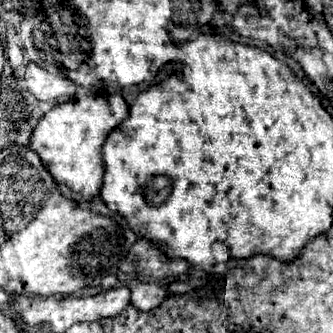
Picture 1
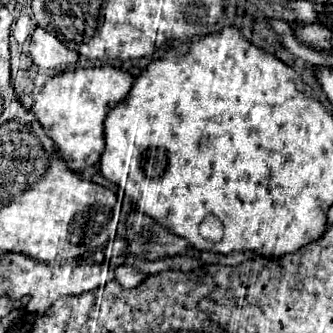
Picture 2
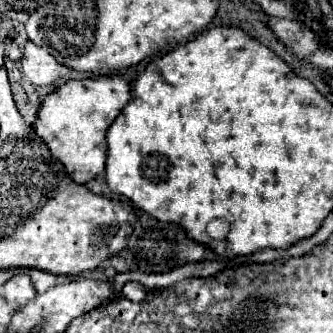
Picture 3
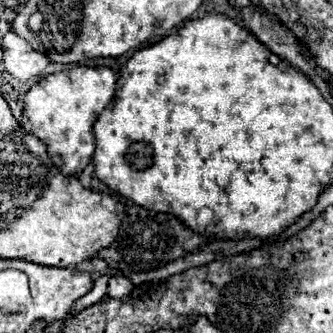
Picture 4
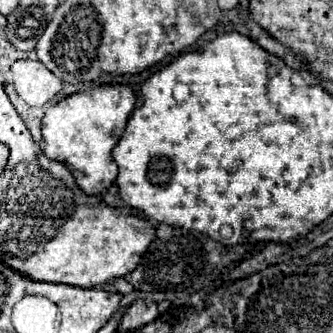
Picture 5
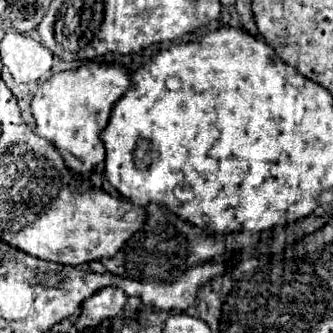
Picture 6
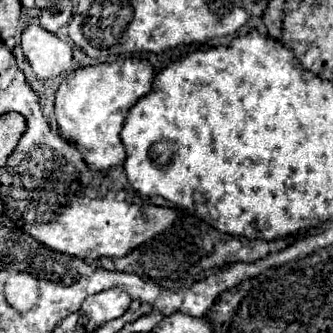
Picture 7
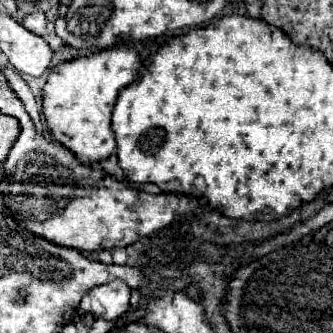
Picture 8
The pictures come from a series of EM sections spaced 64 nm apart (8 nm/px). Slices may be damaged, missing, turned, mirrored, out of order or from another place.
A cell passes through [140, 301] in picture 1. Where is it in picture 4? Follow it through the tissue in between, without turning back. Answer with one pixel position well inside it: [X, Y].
[119, 287]

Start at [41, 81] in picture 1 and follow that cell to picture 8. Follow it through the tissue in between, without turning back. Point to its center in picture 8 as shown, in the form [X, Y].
[29, 54]

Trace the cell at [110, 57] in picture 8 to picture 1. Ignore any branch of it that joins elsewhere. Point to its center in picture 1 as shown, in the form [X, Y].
[69, 141]

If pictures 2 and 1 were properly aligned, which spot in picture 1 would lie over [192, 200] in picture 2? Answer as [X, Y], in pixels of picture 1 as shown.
[198, 218]

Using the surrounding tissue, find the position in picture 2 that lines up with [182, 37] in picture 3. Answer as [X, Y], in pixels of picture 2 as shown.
[191, 29]

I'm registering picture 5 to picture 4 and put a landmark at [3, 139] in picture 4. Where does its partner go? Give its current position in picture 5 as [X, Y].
[23, 168]

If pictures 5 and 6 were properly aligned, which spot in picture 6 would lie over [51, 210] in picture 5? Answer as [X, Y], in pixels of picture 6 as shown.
[35, 190]

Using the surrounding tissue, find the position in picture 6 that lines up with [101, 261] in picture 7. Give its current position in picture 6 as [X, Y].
[90, 261]

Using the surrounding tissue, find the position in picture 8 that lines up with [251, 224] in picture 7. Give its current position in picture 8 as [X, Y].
[245, 209]

